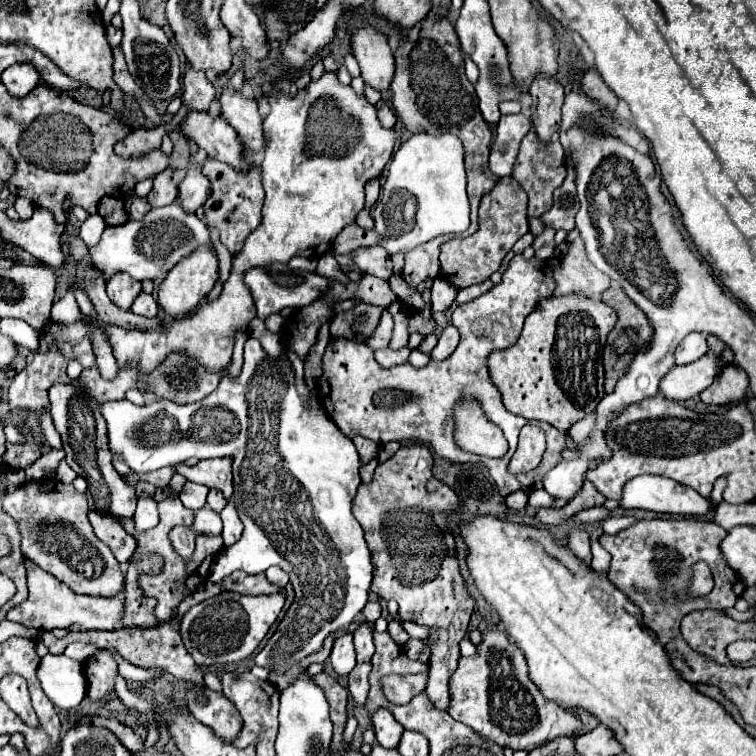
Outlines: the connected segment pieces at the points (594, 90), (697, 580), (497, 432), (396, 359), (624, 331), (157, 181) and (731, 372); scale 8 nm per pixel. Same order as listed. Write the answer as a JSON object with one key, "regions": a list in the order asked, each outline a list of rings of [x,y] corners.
{"regions":[[[[592,67],[584,71],[584,77],[582,77],[582,91],[584,91],[588,97],[592,97],[592,99],[602,101],[608,109],[612,109],[612,111],[616,109],[618,97],[610,91],[610,87],[600,79],[598,71],[592,69]]],[[[698,561],[694,565],[694,579],[692,579],[692,593],[694,595],[706,595],[710,589],[714,587],[714,579],[712,579],[712,571],[706,563]]],[[[464,401],[456,409],[456,421],[456,443],[460,449],[486,457],[506,455],[508,441],[502,429],[490,423],[476,403]]],[[[402,347],[398,351],[394,351],[394,349],[378,349],[378,363],[382,367],[394,367],[394,365],[406,363],[410,353],[412,353],[410,347]]],[[[610,287],[608,291],[602,293],[600,297],[604,303],[608,303],[612,309],[616,309],[618,313],[618,323],[616,327],[610,331],[608,335],[608,343],[604,347],[604,369],[606,369],[606,383],[604,383],[604,391],[610,393],[614,391],[618,379],[626,373],[626,367],[630,367],[630,359],[634,359],[634,355],[646,351],[646,347],[650,347],[650,339],[652,339],[652,327],[650,321],[646,319],[644,311],[636,307],[636,303],[620,289],[620,287]]],[[[168,167],[166,171],[158,173],[154,177],[154,185],[152,185],[152,191],[148,193],[148,203],[152,207],[164,207],[164,205],[170,205],[176,195],[178,195],[178,189],[176,185],[170,181],[172,179],[172,167]]],[[[724,365],[718,379],[700,393],[700,399],[708,405],[734,405],[746,397],[748,375],[738,365]]]]}

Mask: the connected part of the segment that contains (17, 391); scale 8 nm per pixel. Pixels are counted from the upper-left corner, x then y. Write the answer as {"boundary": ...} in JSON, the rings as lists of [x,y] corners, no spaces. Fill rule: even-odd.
{"boundary":[[[40,335],[38,351],[32,351],[32,361],[14,377],[10,389],[8,389],[8,399],[10,399],[10,407],[12,409],[30,409],[30,411],[42,411],[44,407],[48,407],[48,389],[54,385],[54,383],[68,383],[68,375],[66,369],[70,359],[67,359],[59,350],[56,343],[52,343],[52,337],[49,335],[45,337]]]}

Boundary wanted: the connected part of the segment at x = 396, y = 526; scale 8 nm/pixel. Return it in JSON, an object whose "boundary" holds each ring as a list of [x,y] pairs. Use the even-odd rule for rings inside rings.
{"boundary":[[[424,445],[400,447],[394,457],[390,457],[386,463],[376,467],[374,477],[378,479],[374,479],[372,483],[362,483],[358,487],[352,513],[364,529],[368,547],[372,551],[374,569],[378,569],[378,573],[374,573],[372,591],[386,601],[388,599],[398,601],[398,615],[402,621],[412,621],[418,625],[428,625],[438,629],[438,633],[430,637],[434,643],[430,647],[432,655],[430,655],[430,677],[428,677],[426,693],[436,709],[448,711],[448,705],[450,705],[448,681],[460,659],[460,641],[464,639],[468,631],[474,599],[468,595],[464,587],[464,579],[460,577],[454,537],[444,517],[450,509],[458,505],[458,497],[448,485],[434,479],[430,469],[432,469],[432,453],[428,447]]]}

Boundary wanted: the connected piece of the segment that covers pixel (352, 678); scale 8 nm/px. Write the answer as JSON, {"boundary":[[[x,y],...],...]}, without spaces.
{"boundary":[[[358,663],[354,667],[354,671],[348,675],[348,693],[356,703],[356,709],[362,709],[366,703],[366,695],[368,695],[368,675],[372,671],[372,665],[366,663]]]}

